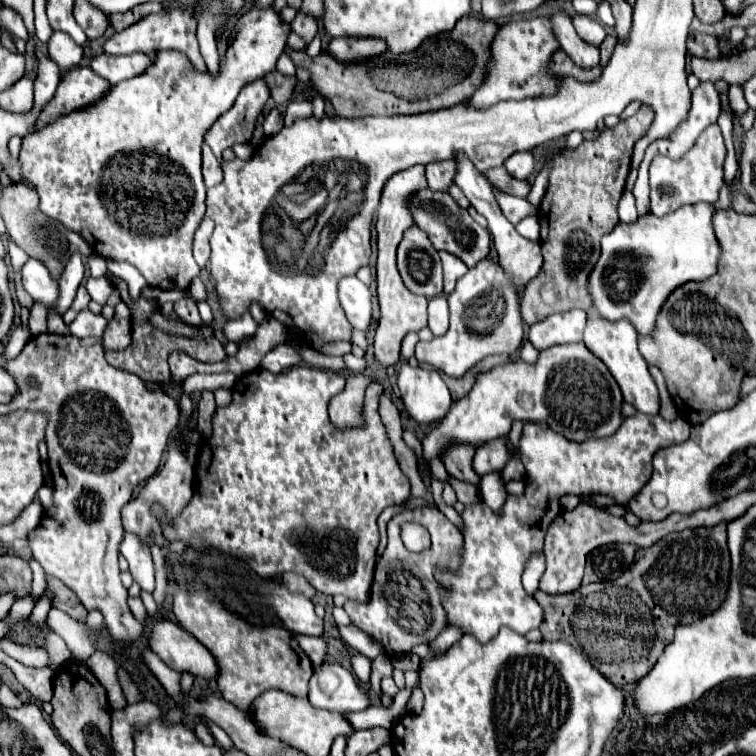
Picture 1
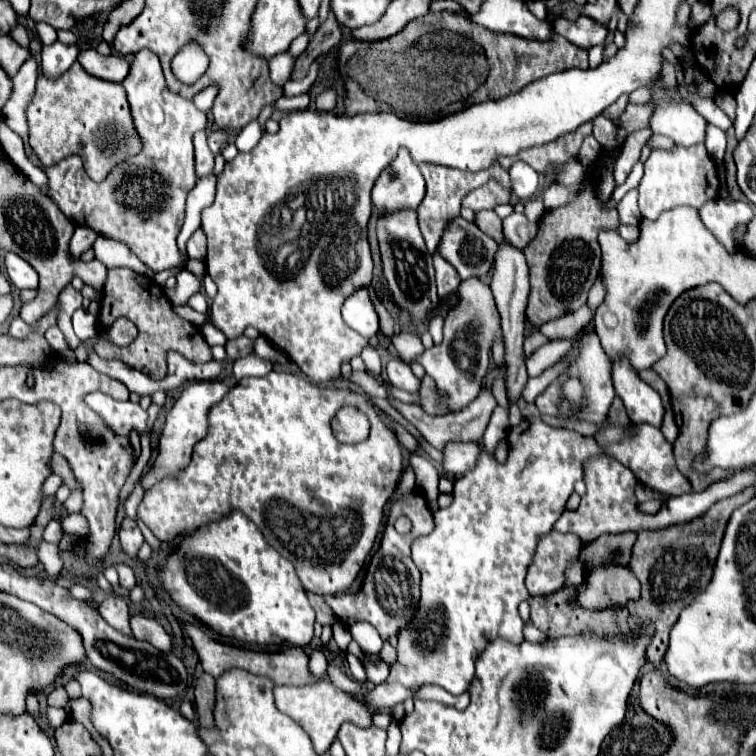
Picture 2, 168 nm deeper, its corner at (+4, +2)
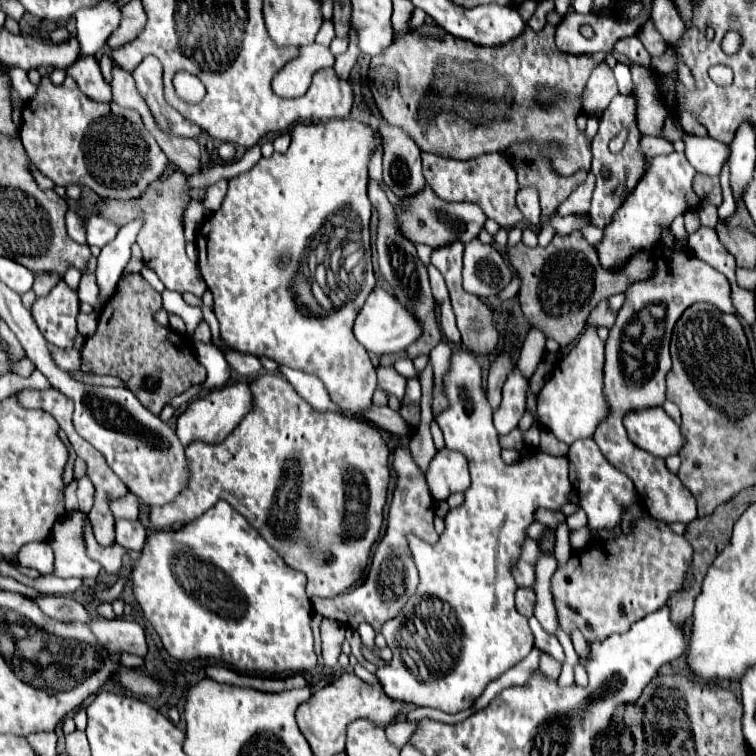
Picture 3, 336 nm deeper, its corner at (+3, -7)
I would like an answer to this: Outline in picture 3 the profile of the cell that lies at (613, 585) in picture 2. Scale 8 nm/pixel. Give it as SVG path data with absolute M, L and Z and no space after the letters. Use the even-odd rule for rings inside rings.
M653 517L639 519L631 535L619 535L615 541L597 541L591 547L575 551L565 567L557 567L551 579L551 591L561 627L567 633L575 627L581 629L585 639L603 639L613 631L627 631L627 627L647 613L661 609L667 597L681 587L683 575L691 567L691 553L693 549L683 535L675 535L663 521Z

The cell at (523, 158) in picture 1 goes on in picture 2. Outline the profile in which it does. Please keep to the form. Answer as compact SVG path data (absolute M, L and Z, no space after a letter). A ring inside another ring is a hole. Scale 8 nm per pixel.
M520 160L514 162L514 166L510 168L510 178L512 178L514 196L522 202L534 198L534 194L540 188L540 174L526 162L520 162Z

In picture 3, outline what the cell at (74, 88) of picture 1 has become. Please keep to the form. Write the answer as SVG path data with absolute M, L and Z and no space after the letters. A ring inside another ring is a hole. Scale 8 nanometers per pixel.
M43 77L41 79L41 85L37 87L37 93L23 105L23 115L21 115L21 143L23 143L23 147L25 147L25 151L27 151L27 155L29 155L29 159L37 165L37 169L45 175L45 177L49 177L55 185L61 185L61 187L67 187L67 185L71 185L71 183L75 183L75 185L87 185L89 189L95 189L101 197L113 197L113 199L131 199L131 197L139 197L141 193L143 193L143 189L147 189L147 185L149 183L153 183L155 179L159 179L161 175L163 175L163 171L165 171L165 167L167 167L167 157L163 155L163 151L161 151L161 147L155 143L155 137L147 131L147 127L145 127L145 123L143 123L143 119L141 119L141 115L135 111L135 109L129 109L129 107L121 107L121 105L117 105L117 103L101 103L101 101L93 101L93 99L89 99L87 95L83 95L83 91L79 91L79 87L77 87L77 83L75 83L75 79L73 77L65 77L65 81L61 83L61 85L53 85L51 83L51 79L49 77Z

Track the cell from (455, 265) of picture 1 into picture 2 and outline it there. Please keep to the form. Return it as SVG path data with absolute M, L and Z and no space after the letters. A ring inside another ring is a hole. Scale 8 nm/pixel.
M434 256L434 270L436 270L436 284L438 284L438 296L446 298L450 292L454 292L460 286L460 278L456 270L440 256Z

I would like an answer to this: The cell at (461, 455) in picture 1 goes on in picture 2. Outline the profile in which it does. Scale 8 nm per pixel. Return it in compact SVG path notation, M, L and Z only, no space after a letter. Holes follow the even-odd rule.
M482 388L482 392L478 394L478 398L476 398L470 406L466 406L464 410L460 410L460 412L456 412L456 414L444 414L444 416L430 416L430 414L426 414L420 406L402 404L402 402L398 402L398 400L388 400L388 404L390 404L394 410L398 410L410 424L414 424L414 426L418 428L418 432L420 432L434 448L438 448L438 450L442 450L448 442L454 442L454 440L458 440L458 442L478 442L478 440L482 438L486 426L488 426L488 420L490 420L492 410L496 408L496 400L494 400L492 392L486 390L486 388Z

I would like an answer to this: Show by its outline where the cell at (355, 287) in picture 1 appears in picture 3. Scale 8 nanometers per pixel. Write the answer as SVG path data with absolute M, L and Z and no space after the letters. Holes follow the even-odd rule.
M375 287L363 309L359 311L357 319L355 319L355 325L353 325L353 333L357 337L357 341L369 351L369 353L375 353L375 355L385 355L385 353L399 353L399 351L405 351L419 335L421 335L421 327L417 323L417 319L405 309L399 305L399 301L395 299L395 295L387 293L385 289L381 287Z

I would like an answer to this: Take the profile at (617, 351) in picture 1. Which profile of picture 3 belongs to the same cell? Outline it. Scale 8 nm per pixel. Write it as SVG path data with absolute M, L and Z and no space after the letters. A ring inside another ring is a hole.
M647 407L629 411L623 419L629 439L649 451L655 457L669 457L679 453L683 437L675 421L663 411L663 407Z

